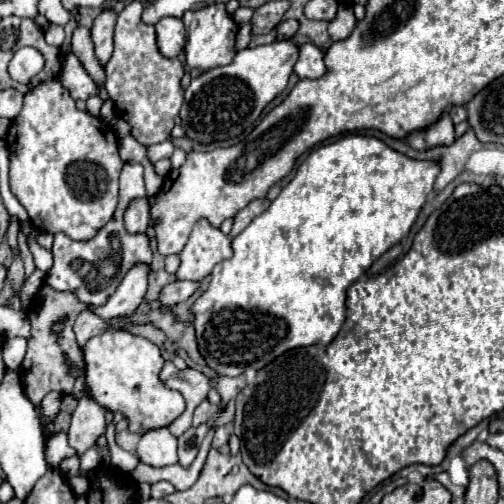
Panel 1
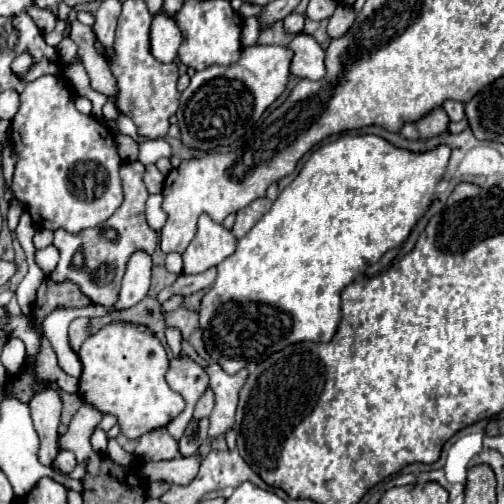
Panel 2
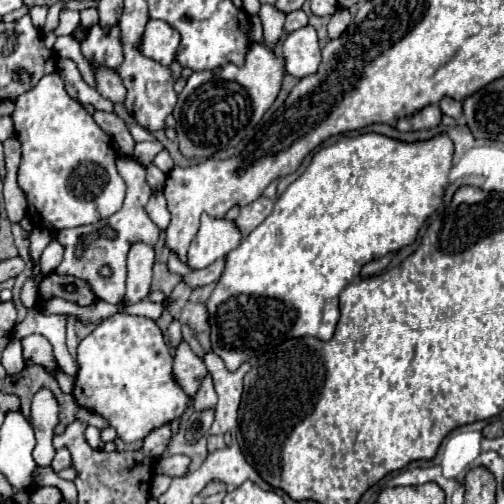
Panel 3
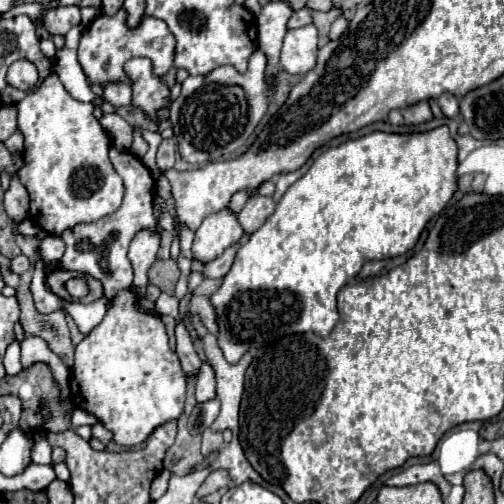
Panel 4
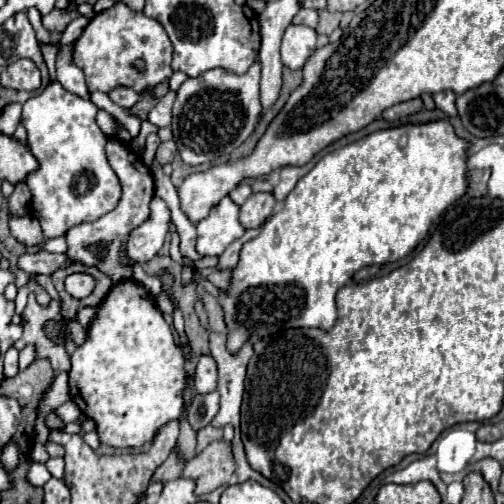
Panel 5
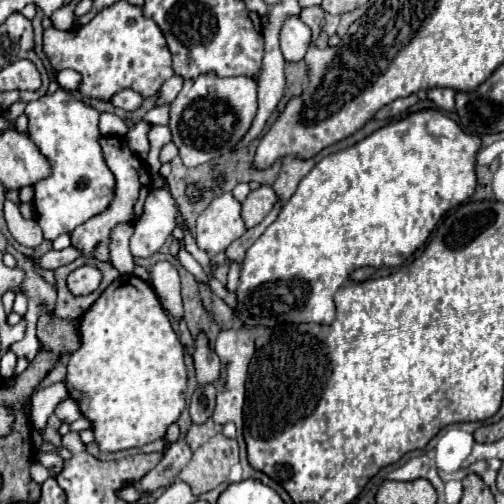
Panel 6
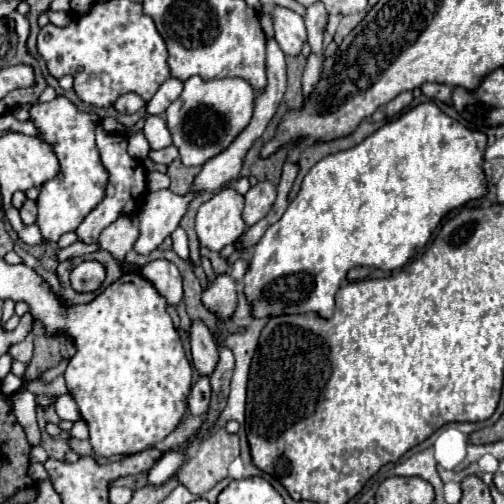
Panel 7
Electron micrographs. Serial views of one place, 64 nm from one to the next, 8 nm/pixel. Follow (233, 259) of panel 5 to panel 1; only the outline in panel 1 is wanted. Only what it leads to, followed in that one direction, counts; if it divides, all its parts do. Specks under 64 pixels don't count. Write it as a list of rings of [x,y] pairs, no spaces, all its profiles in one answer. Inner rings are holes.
[[[184,280],[184,282],[172,282],[172,284],[168,284],[162,292],[160,292],[160,306],[162,308],[174,308],[176,304],[180,304],[180,302],[184,302],[184,300],[188,300],[194,292],[196,292],[196,288],[200,288],[202,284],[200,282],[188,282],[188,280]]]

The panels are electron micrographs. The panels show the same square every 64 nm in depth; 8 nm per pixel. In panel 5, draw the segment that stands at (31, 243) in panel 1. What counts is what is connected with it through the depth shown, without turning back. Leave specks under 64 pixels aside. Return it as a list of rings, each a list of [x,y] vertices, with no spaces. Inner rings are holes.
[[[62,236],[44,240],[44,250],[52,252],[52,254],[62,254],[62,252],[66,252],[66,240]]]

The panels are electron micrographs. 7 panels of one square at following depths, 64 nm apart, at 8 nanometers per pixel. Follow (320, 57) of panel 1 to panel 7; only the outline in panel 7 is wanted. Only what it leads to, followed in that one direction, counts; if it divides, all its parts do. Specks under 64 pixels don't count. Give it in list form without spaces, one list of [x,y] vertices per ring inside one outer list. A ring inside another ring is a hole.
[[[276,6],[270,12],[270,16],[274,20],[274,36],[276,36],[276,42],[280,44],[282,52],[286,56],[298,56],[306,42],[304,18],[298,16],[294,10],[280,8],[280,6]]]

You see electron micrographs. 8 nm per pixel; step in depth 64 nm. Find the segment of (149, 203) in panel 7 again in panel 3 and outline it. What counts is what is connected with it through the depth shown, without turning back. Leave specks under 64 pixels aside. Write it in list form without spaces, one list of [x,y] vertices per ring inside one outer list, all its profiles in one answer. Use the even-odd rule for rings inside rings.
[[[134,244],[128,252],[128,276],[124,304],[136,304],[144,300],[150,292],[154,264],[154,248],[148,244]]]

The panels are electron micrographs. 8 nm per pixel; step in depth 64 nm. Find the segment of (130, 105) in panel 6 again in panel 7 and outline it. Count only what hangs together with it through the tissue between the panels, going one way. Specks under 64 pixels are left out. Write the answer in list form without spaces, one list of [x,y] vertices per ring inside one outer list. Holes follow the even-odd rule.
[[[134,92],[122,94],[122,96],[114,102],[114,108],[116,108],[118,112],[122,112],[122,114],[132,114],[132,112],[140,110],[142,106],[144,106],[144,100],[142,100],[138,94],[134,94]]]

